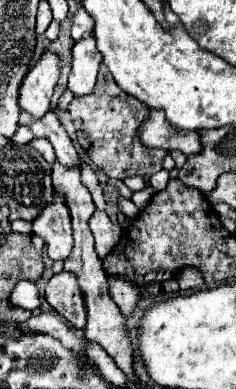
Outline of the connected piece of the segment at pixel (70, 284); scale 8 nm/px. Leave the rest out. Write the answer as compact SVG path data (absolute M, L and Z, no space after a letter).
M60 272L50 278L44 290L46 302L64 316L76 330L82 330L86 324L86 306L82 306L82 292L74 284L74 276L70 272Z

